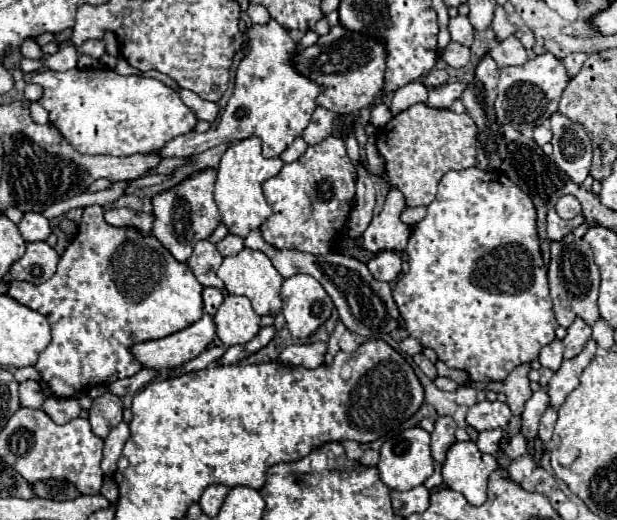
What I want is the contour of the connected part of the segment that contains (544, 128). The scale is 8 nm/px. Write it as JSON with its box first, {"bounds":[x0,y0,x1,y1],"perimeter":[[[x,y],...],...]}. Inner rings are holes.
{"bounds":[533,120,552,147],"perimeter":[[[548,120],[543,125],[535,127],[533,138],[540,147],[543,147],[543,145],[551,141],[552,133],[549,129]]]}

